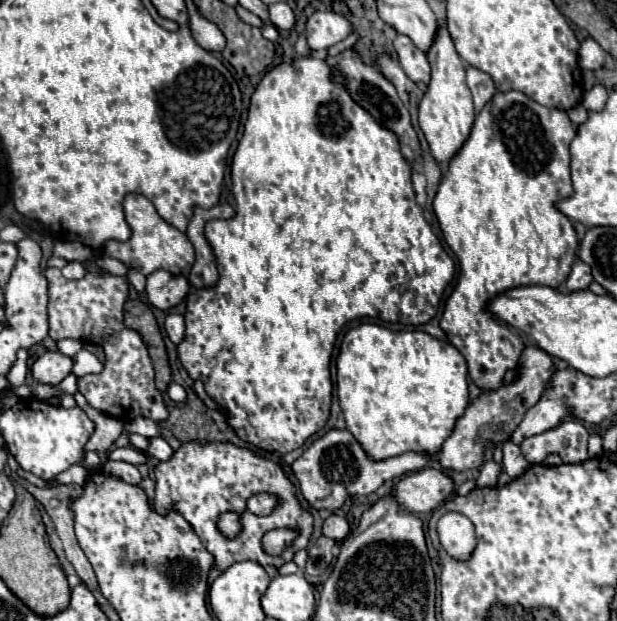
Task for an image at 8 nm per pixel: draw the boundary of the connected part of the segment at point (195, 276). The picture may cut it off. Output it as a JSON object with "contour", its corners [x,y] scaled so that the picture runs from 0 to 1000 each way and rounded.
{"contour":[[[355,327],[342,337],[326,337],[326,333],[316,337],[306,369],[303,369],[303,382],[316,398],[316,424],[306,440],[310,462],[332,465],[332,462],[345,462],[352,456],[355,443],[352,443],[348,414],[345,414],[345,404],[342,404],[332,378],[329,378],[329,369],[332,369],[332,359],[342,353],[374,353],[378,346],[381,346],[381,340],[374,337],[371,327]]]}

